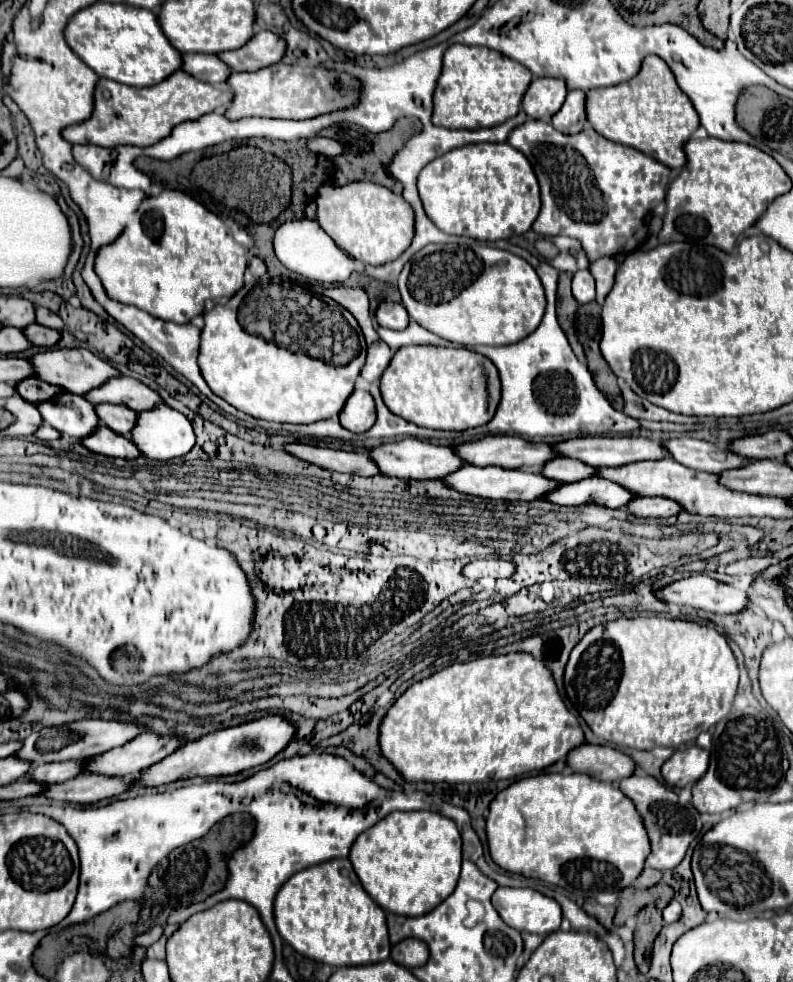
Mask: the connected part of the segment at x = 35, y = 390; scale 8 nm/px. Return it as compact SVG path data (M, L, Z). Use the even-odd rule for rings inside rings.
M29 377L25 381L19 383L17 387L19 395L31 403L43 403L43 401L51 401L55 399L57 395L61 395L65 389L57 387L57 385L49 385L37 377Z

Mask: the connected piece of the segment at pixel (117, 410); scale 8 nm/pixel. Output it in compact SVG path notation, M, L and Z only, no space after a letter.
M101 403L95 407L97 407L97 415L101 415L101 423L117 431L119 435L129 435L131 429L137 425L137 413L125 405L109 405L109 403L103 405Z

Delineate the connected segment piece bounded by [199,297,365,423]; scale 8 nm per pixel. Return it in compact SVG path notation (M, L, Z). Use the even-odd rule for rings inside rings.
M241 297L217 303L205 311L205 327L201 331L201 375L215 395L225 399L235 409L265 421L277 423L315 423L337 417L345 401L355 389L355 381L365 365L365 353L355 357L345 367L333 367L303 353L291 353L249 335L237 321Z

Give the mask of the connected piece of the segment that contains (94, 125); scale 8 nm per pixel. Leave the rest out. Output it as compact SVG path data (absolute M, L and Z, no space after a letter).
M177 71L173 79L165 79L157 87L129 87L123 83L113 83L109 79L101 79L97 85L97 99L95 99L95 113L93 119L87 119L81 125L67 127L63 131L69 143L81 145L99 145L115 149L119 145L137 145L137 147L151 147L161 139L169 137L171 131L185 123L197 121L199 117L213 113L219 107L229 107L233 101L231 91L223 91L213 87L211 83L199 81L185 71Z

